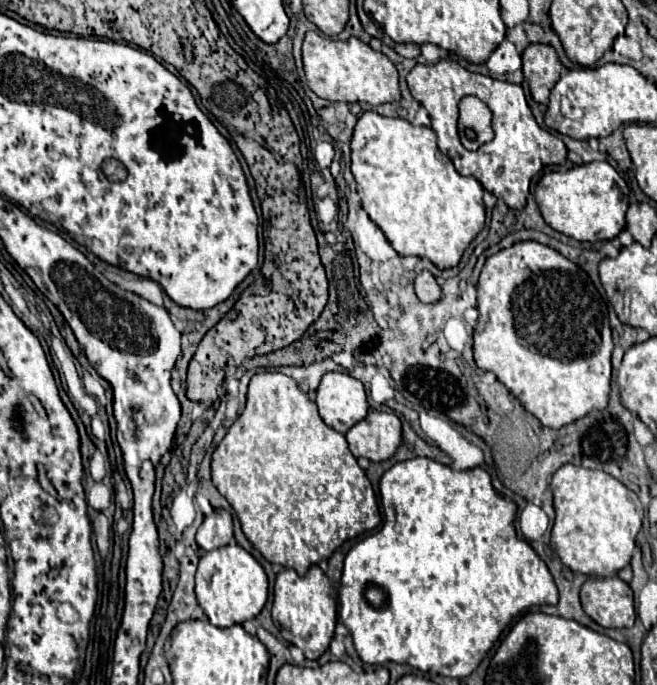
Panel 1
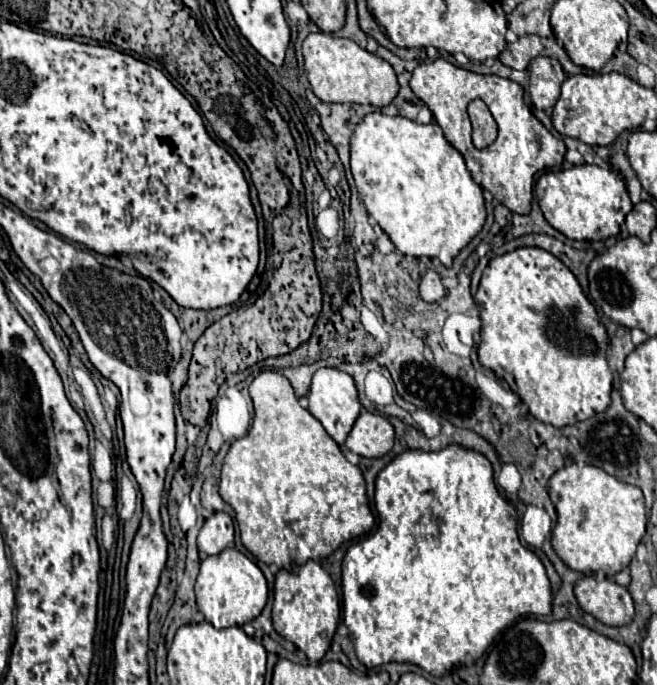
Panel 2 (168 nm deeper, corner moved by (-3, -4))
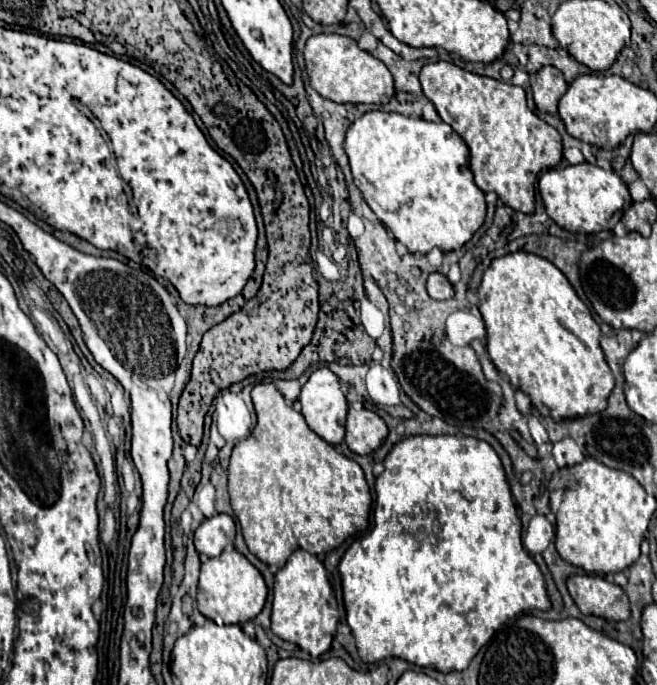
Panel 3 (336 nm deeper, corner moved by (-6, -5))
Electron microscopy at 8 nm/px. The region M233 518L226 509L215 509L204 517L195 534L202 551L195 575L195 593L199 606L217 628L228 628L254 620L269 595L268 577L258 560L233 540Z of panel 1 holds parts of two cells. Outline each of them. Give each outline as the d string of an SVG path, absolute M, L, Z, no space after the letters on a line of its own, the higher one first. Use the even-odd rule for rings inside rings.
M215 509L204 517L195 534L196 543L202 552L217 550L233 540L233 518L226 509Z
M232 540L217 550L202 552L195 575L195 593L199 606L217 628L228 628L254 620L269 595L268 577L258 560Z

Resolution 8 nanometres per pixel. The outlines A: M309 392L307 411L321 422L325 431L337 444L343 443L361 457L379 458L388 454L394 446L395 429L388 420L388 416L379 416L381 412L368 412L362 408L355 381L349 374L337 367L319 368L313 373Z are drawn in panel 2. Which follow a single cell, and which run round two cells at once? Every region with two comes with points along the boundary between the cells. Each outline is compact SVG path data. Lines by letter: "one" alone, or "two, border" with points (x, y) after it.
A: two, border (362, 408), (354, 420), (352, 428), (345, 438), (345, 442)

